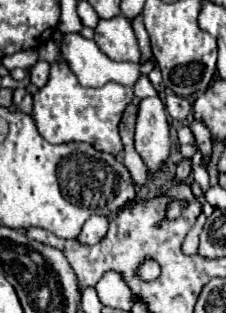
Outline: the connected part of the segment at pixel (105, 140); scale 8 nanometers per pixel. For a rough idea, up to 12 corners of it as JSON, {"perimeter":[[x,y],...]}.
{"perimeter":[[50,66],[32,118],[52,144],[118,154],[132,88],[84,88]]}

